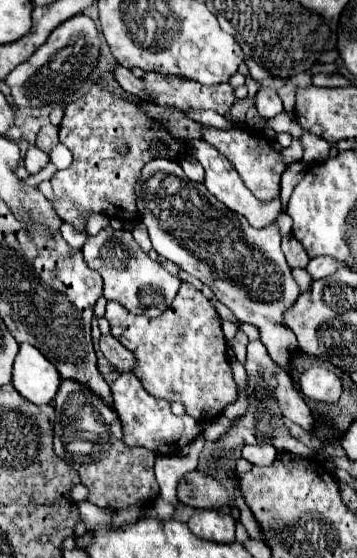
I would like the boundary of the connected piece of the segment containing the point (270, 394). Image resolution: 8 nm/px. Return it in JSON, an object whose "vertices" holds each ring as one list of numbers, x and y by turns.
{"vertices":[[252,341,248,345,248,355,246,355,246,375,248,375,248,381,246,381,246,395,248,395,248,411,246,415,238,417,236,423,214,443,214,455,232,455,238,447,244,447,244,445,264,445,264,443,270,443,274,445,276,449,282,449,282,451,290,451,290,453,296,453,300,457,310,457,314,451,308,449,304,443,296,441,290,431,286,429,284,425,284,419,282,419,282,411,278,407,278,401,274,397,274,389,278,387,278,381,276,381,276,373,278,373,278,367,276,363,268,357,268,351,264,349,262,341]]}

